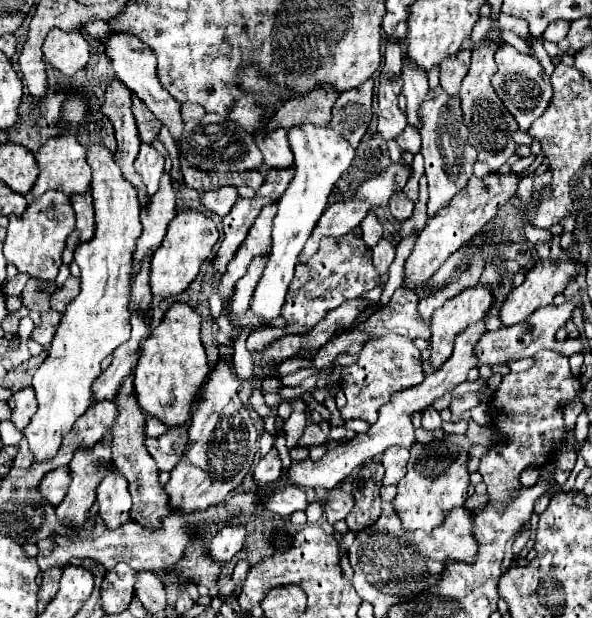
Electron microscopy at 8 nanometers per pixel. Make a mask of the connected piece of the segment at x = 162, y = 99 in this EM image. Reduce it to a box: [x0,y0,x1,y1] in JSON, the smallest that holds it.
[104,33,184,143]

